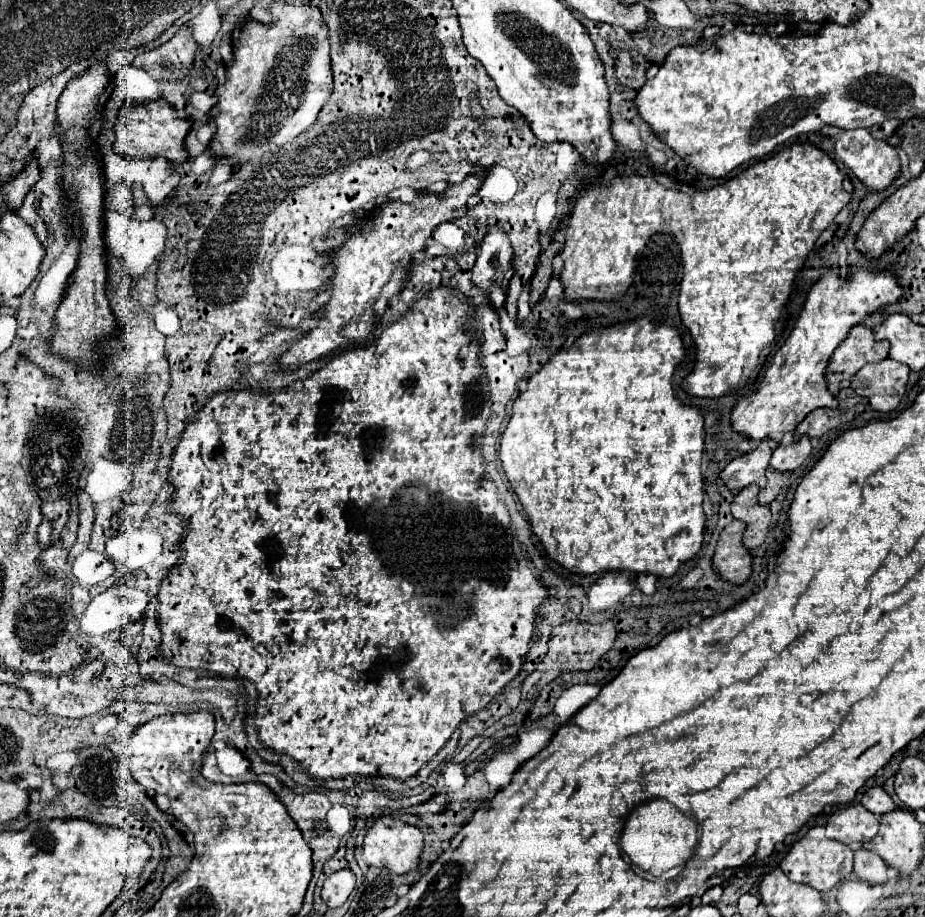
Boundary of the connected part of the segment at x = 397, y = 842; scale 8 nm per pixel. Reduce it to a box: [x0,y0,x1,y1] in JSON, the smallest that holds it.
[363,817,423,875]

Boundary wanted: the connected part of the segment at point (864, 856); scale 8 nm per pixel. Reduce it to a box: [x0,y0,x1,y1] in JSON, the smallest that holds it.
[853,849,887,885]

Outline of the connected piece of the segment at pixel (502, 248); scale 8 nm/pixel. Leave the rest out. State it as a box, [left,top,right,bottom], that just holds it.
[473,233,513,291]

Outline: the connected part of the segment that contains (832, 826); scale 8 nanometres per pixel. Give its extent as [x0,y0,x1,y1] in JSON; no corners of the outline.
[827,803,879,845]

